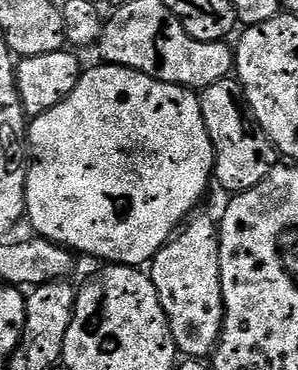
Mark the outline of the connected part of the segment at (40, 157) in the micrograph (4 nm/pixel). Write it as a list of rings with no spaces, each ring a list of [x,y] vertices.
[[[99,63],[93,69],[85,68],[80,75],[78,87],[58,107],[50,107],[42,115],[31,118],[28,127],[28,148],[30,164],[26,179],[26,214],[27,224],[32,224],[32,233],[37,238],[44,238],[54,244],[64,246],[73,254],[85,253],[88,257],[97,257],[100,263],[114,265],[131,265],[144,267],[156,256],[157,251],[166,242],[172,240],[174,234],[197,212],[200,200],[208,193],[216,171],[216,152],[212,146],[210,135],[206,131],[206,123],[202,119],[200,98],[191,89],[183,89],[181,85],[162,83],[150,75],[142,75],[133,69],[118,67],[107,63]]]

